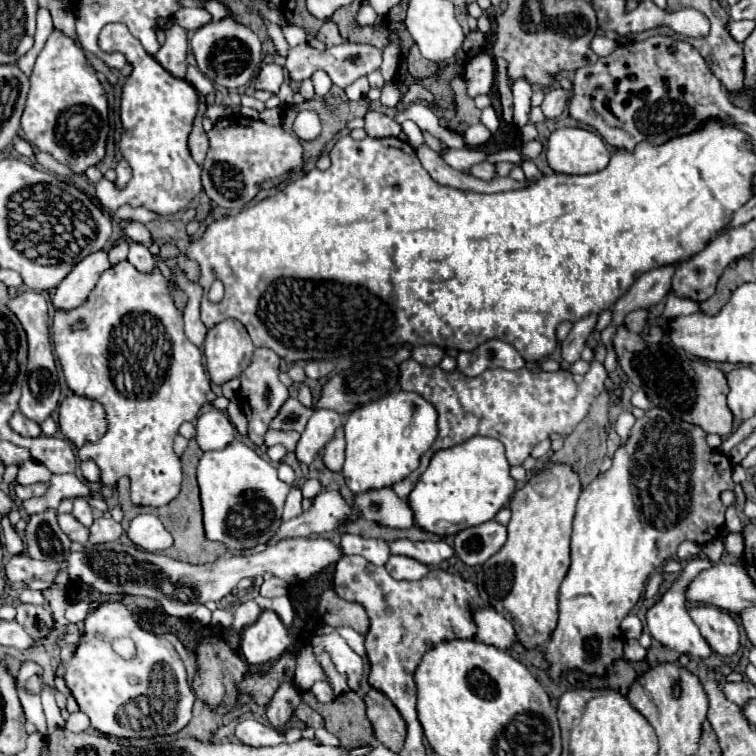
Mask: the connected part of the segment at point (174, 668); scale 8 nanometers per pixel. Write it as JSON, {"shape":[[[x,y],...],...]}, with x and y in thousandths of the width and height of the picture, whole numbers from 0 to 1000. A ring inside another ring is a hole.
{"shape":[[[140,796],[119,810],[119,817],[114,817],[114,833],[119,839],[98,862],[85,902],[106,942],[119,950],[119,960],[151,979],[204,976],[217,971],[230,974],[241,968],[254,952],[259,921],[238,873],[237,853],[242,852],[235,843],[228,837],[190,836],[177,825],[172,807],[159,796]],[[164,841],[175,844],[183,857],[177,873],[164,873],[148,860],[148,847]]]}

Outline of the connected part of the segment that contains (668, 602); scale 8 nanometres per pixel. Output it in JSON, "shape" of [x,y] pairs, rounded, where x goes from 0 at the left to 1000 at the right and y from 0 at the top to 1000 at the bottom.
{"shape":[[[915,738],[910,746],[905,746],[899,762],[892,767],[892,772],[886,775],[886,780],[876,788],[873,796],[868,796],[857,810],[854,810],[854,825],[857,833],[862,839],[862,844],[868,844],[873,852],[897,860],[899,865],[910,865],[910,868],[921,868],[921,870],[937,870],[942,865],[942,857],[937,854],[937,849],[931,847],[931,841],[926,839],[923,828],[915,823],[915,817],[907,810],[907,775],[929,757],[937,754],[942,749],[939,741],[929,741],[929,738]]]}

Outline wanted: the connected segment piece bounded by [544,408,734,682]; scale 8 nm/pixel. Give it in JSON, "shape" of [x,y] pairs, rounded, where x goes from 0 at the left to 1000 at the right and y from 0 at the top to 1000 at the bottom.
{"shape":[[[876,540],[857,542],[854,550],[839,561],[833,582],[815,595],[810,619],[770,648],[762,669],[754,720],[757,743],[738,780],[741,817],[720,865],[725,876],[722,889],[730,902],[738,902],[749,886],[796,894],[815,873],[825,870],[820,820],[847,794],[857,762],[876,751],[881,738],[894,733],[899,717],[913,714],[931,722],[952,706],[960,677],[960,669],[952,664],[952,651],[958,648],[971,648],[968,611],[934,587],[934,571],[926,563],[889,553]]]}

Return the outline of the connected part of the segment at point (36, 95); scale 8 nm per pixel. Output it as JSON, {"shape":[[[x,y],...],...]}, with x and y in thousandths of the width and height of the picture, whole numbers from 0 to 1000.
{"shape":[[[71,40],[48,77],[40,111],[29,151],[32,183],[45,196],[66,201],[77,214],[90,217],[98,228],[111,228],[116,220],[130,217],[138,209],[143,180],[143,135],[111,69],[82,42]]]}

